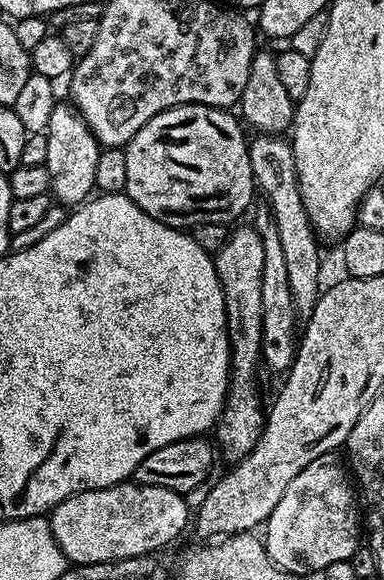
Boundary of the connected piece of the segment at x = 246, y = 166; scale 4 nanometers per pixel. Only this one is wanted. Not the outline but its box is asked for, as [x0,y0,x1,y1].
[125,106,257,228]

